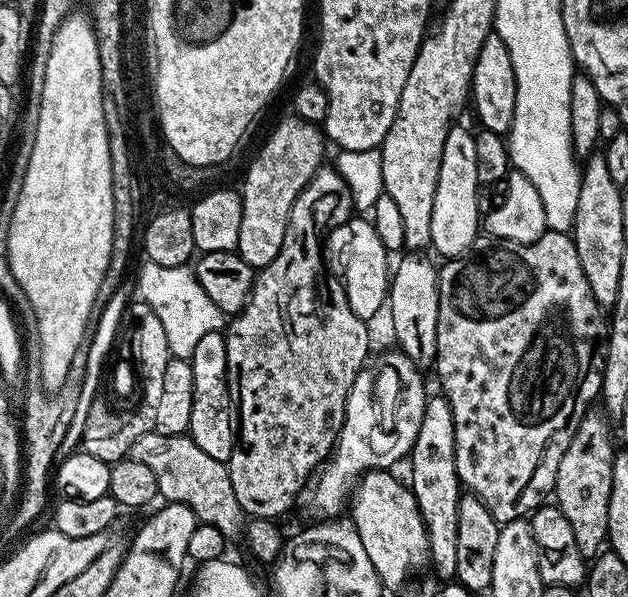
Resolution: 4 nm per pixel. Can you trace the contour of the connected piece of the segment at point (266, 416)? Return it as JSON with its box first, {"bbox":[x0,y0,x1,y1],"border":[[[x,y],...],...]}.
{"bbox":[224,166,370,521],"border":[[[323,166],[313,175],[309,185],[303,189],[297,201],[293,203],[287,234],[283,238],[283,250],[279,250],[275,262],[271,262],[265,268],[260,269],[259,275],[254,279],[253,293],[249,295],[245,309],[236,313],[224,329],[225,345],[227,346],[227,370],[225,374],[229,381],[230,393],[235,394],[235,408],[239,413],[239,439],[233,445],[233,453],[227,462],[227,467],[231,474],[231,486],[235,486],[235,498],[239,498],[239,506],[249,518],[257,517],[276,521],[277,516],[283,515],[296,502],[297,495],[304,488],[306,491],[311,477],[329,459],[337,444],[337,435],[343,426],[343,414],[347,406],[347,394],[351,390],[351,382],[355,382],[357,375],[366,367],[365,359],[369,356],[370,325],[366,321],[360,320],[351,310],[345,297],[344,288],[338,286],[334,281],[333,285],[328,280],[330,277],[327,275],[327,261],[323,255],[323,236],[322,233],[317,233],[319,216],[313,210],[313,204],[333,204],[333,200],[337,200],[337,204],[345,204],[345,194],[349,190],[351,188],[346,177],[344,180],[335,169],[329,168],[329,166]]]}

